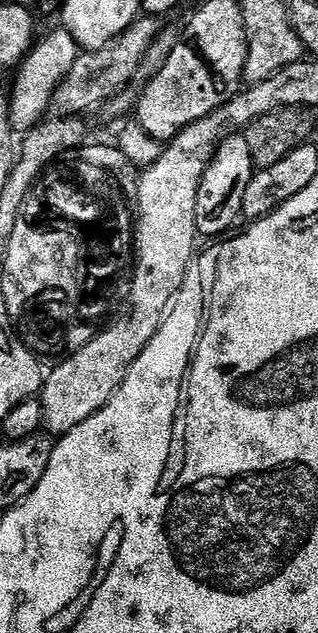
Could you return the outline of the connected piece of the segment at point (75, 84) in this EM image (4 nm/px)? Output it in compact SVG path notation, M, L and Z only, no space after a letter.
M140 16L134 24L125 28L121 36L117 36L105 48L84 50L73 60L73 68L57 84L57 92L53 92L50 113L57 118L75 118L85 116L89 110L102 107L116 94L122 94L131 84L131 77L140 73L143 57L149 52L153 40L161 29L160 19L155 16Z

